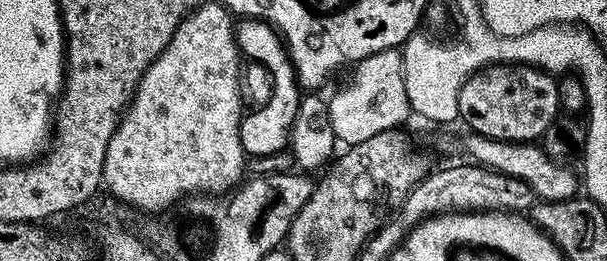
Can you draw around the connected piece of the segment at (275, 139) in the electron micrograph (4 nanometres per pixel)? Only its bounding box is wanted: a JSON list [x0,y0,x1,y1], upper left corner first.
[234,16,302,158]

